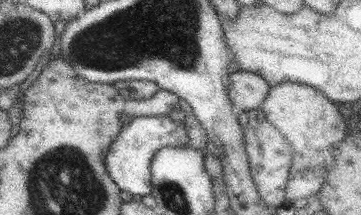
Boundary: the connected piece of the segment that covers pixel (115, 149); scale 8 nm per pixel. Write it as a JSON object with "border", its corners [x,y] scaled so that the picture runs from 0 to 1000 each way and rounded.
{"border":[[[465,535],[377,544],[335,605],[330,633],[307,670],[291,726],[296,805],[335,888],[355,893],[366,912],[407,912],[424,884],[418,786],[413,786],[424,726],[457,679],[501,688],[518,674],[524,674],[524,637],[510,567],[479,563]]]}

